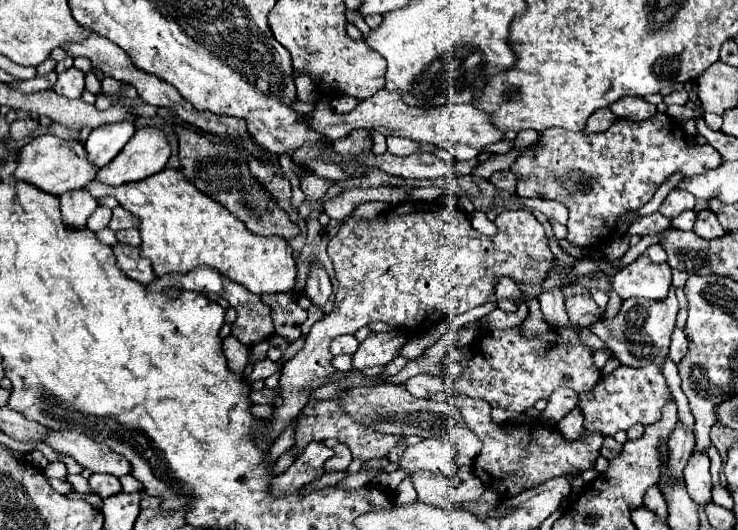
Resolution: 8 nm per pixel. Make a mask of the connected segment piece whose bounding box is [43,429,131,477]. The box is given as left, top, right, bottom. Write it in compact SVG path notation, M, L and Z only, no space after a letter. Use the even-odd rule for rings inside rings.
M57 429L49 431L43 437L43 443L47 443L57 453L73 457L83 469L89 469L91 473L109 473L115 477L131 473L125 457L113 453L105 443L97 443L87 435Z

